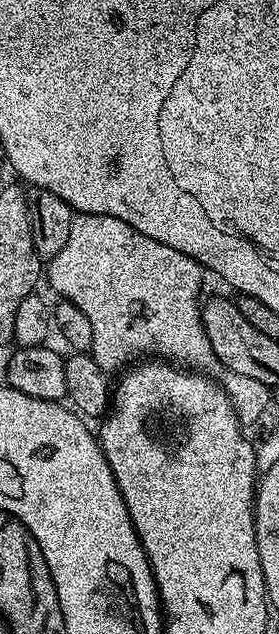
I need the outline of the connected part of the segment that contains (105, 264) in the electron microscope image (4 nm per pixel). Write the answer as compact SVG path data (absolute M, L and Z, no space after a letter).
M94 214L73 215L70 238L66 241L66 246L62 246L62 250L58 250L58 254L54 254L54 258L47 261L46 264L46 284L48 280L49 286L57 292L56 296L73 303L78 310L82 310L87 321L90 322L93 331L93 344L90 353L94 362L107 374L114 374L116 371L119 373L125 366L131 365L133 361L140 358L135 358L135 356L140 356L143 352L153 352L156 355L153 357L175 362L185 369L195 370L201 374L216 374L212 372L219 373L221 371L220 359L217 358L210 346L210 338L206 336L206 330L202 326L200 317L202 307L200 283L203 282L204 276L206 277L205 269L201 268L198 262L194 262L194 258L186 258L186 254L182 250L174 250L171 246L162 246L162 242L154 242L154 238L146 238L146 234L138 234L138 230L134 230L134 226L126 226L126 222L122 222L122 218L95 216Z

